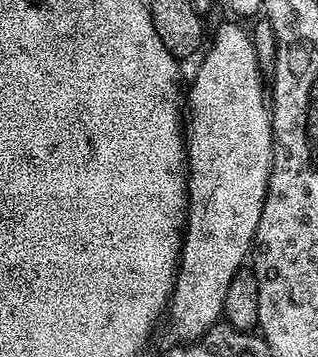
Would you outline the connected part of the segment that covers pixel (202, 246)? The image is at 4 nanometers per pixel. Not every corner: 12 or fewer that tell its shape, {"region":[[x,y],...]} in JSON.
{"region":[[225,23],[183,127],[189,205],[167,304],[222,318],[273,170],[253,39]]}

